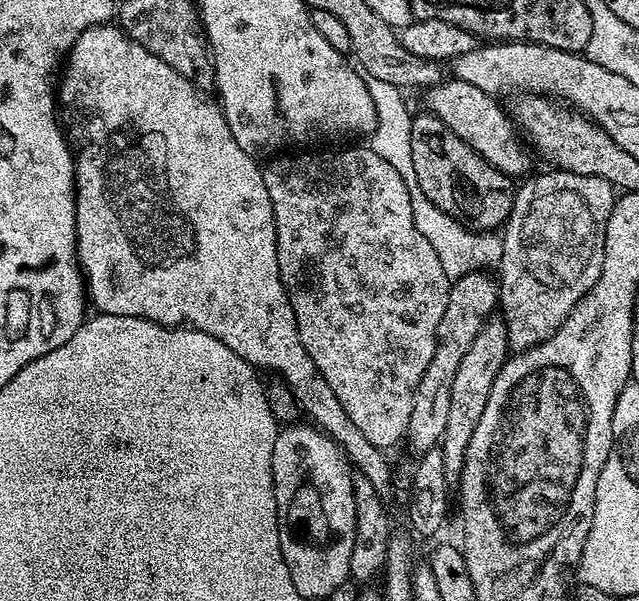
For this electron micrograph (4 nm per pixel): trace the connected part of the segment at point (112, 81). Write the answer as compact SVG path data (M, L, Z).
M114 24L93 27L79 36L77 43L73 43L57 81L57 116L75 159L75 256L79 268L83 271L90 304L94 308L96 305L99 313L144 317L146 321L158 325L205 331L205 335L213 335L213 339L221 339L225 347L241 355L241 359L254 365L256 370L268 369L271 375L285 382L289 387L300 410L306 416L308 413L315 420L312 422L343 448L343 454L351 462L354 472L365 475L365 479L373 483L373 491L377 491L383 503L390 504L395 497L395 487L391 483L388 454L384 450L373 447L373 443L369 443L369 439L361 435L361 430L354 425L353 419L345 415L345 407L341 407L341 399L333 395L333 387L325 383L313 359L309 359L309 351L305 351L301 343L301 335L297 331L297 319L293 315L293 307L289 303L289 295L283 286L277 263L277 231L273 219L273 203L269 203L269 187L265 187L260 162L245 151L241 151L237 139L233 139L233 131L229 131L229 123L218 100L211 98L210 101L207 96L204 90L198 89L189 79L185 79L185 75L173 71L169 63L145 51L141 43L137 43L128 33Z

